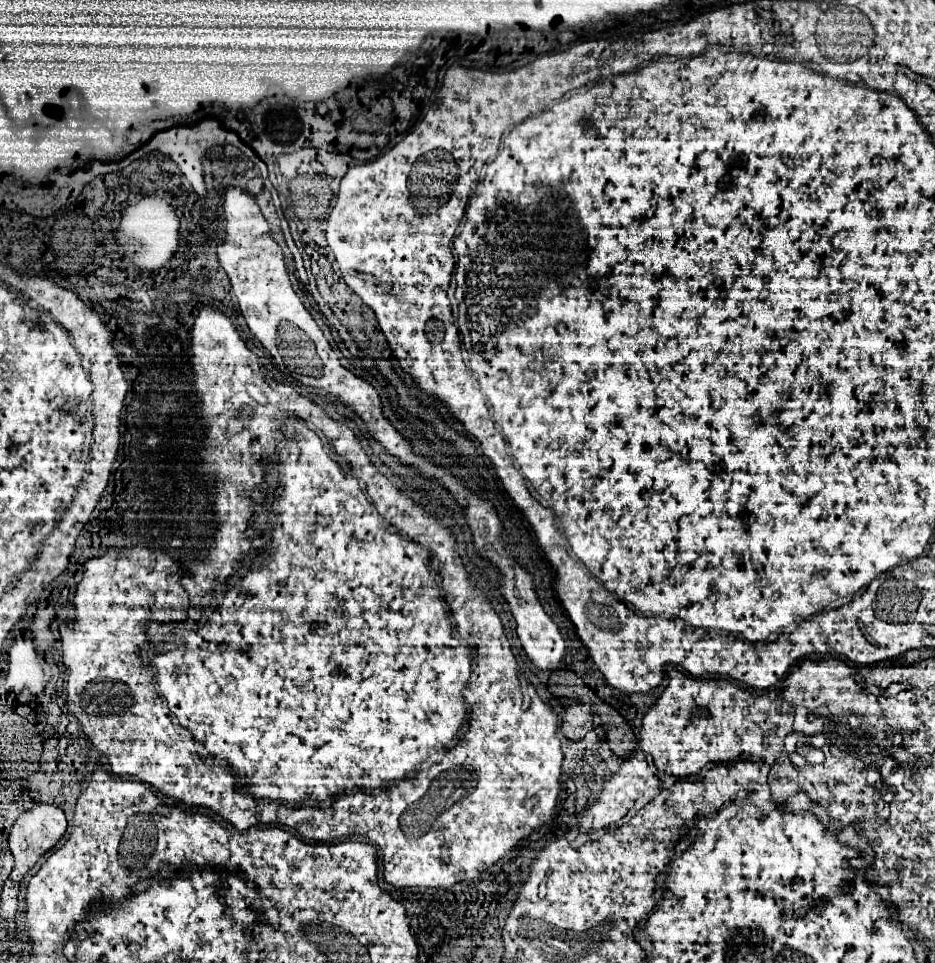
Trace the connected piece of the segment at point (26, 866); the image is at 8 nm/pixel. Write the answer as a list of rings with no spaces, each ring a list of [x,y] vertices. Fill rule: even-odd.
[[[38,805],[24,811],[8,837],[8,847],[16,859],[12,871],[30,871],[36,861],[50,851],[66,833],[66,817],[60,807]]]

